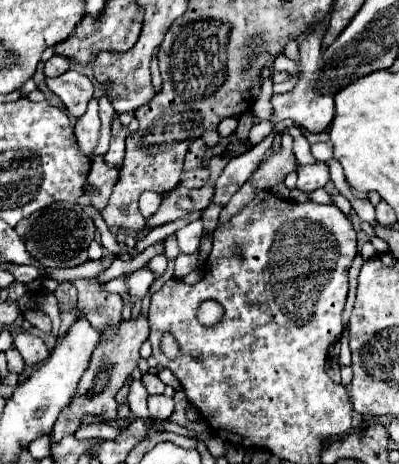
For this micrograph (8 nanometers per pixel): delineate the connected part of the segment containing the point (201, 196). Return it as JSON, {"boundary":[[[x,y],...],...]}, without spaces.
{"boundary":[[[206,184],[205,186],[190,190],[193,201],[193,211],[205,209],[212,201],[214,195],[214,186]]]}

